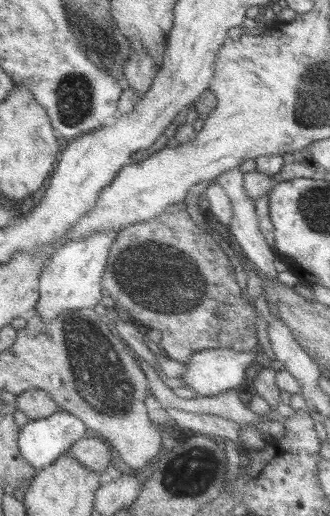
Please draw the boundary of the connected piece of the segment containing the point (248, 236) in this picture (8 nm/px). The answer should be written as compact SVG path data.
M236 167L222 172L215 177L215 182L224 190L231 203L231 219L229 223L229 231L231 243L238 249L238 252L245 257L252 265L267 279L277 279L277 272L272 264L277 254L273 253L266 241L258 230L258 219L256 219L256 211L254 201L250 199L242 189L243 171Z

